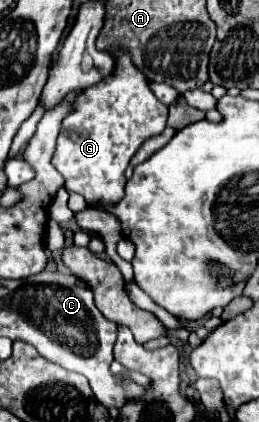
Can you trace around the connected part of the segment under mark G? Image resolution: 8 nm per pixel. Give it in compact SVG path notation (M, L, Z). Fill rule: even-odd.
M121 46L117 50L111 48L107 52L115 60L113 74L109 74L95 86L89 86L77 94L73 102L73 110L61 122L61 132L53 154L53 166L65 178L65 188L81 194L89 204L99 204L99 206L113 206L123 198L125 168L129 166L129 160L145 140L165 130L165 120L167 120L167 106L157 100L157 96L149 88L147 78L141 72L137 72L137 68L131 62L129 50Z

